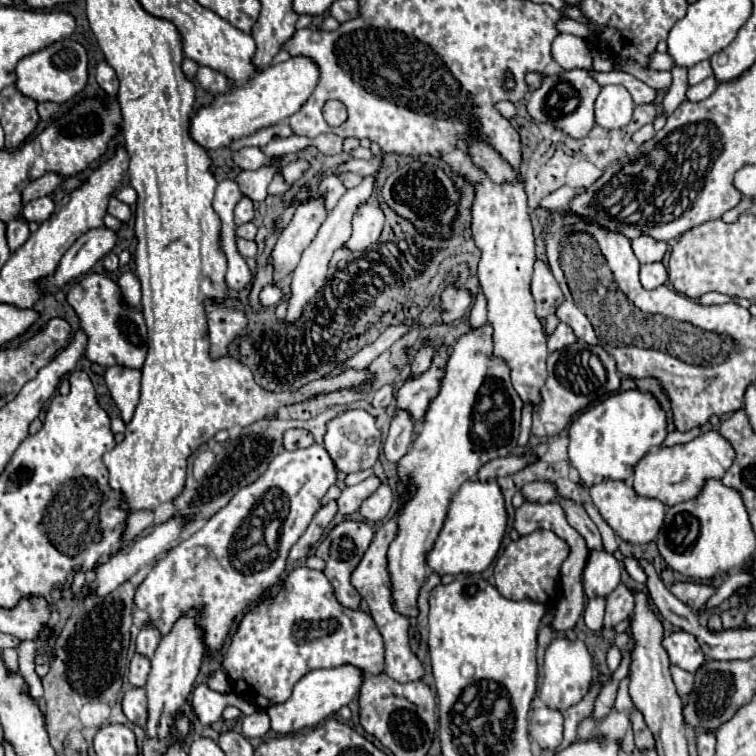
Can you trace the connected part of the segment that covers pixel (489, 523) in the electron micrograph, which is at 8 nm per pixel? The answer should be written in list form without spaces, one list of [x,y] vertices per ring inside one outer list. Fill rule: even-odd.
[[[466,481],[450,503],[446,523],[434,543],[434,549],[428,553],[428,565],[440,575],[482,573],[494,561],[502,545],[506,523],[508,513],[500,485],[496,481]]]

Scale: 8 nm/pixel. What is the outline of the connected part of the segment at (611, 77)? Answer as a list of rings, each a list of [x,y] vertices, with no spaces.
[[[608,71],[608,73],[592,73],[594,79],[604,87],[608,83],[618,83],[624,85],[628,89],[628,93],[634,99],[634,105],[648,105],[654,103],[656,99],[656,91],[652,87],[648,87],[646,83],[638,81],[634,75],[622,73],[622,71]]]

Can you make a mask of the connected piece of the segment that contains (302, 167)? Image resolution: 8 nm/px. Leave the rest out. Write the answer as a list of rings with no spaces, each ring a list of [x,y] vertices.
[[[296,159],[296,161],[290,161],[290,163],[284,165],[282,175],[284,175],[286,183],[294,183],[294,181],[298,181],[308,169],[310,169],[310,163],[308,163],[306,159]]]

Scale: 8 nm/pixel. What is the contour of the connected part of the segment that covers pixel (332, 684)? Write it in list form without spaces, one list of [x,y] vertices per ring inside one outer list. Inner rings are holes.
[[[342,665],[334,669],[316,669],[316,671],[306,673],[294,685],[294,691],[288,701],[270,707],[272,731],[276,731],[278,735],[288,735],[288,733],[296,733],[308,727],[316,727],[320,721],[336,713],[340,707],[348,705],[358,693],[360,685],[362,685],[362,673],[352,665]]]

